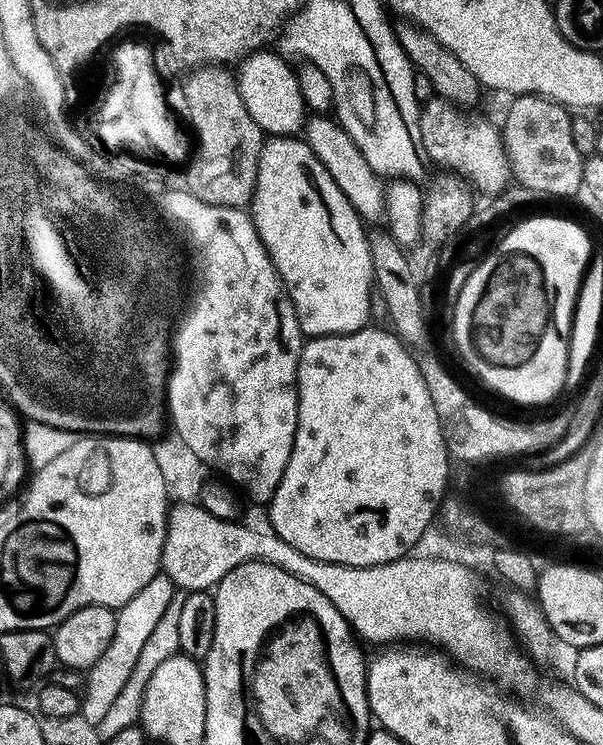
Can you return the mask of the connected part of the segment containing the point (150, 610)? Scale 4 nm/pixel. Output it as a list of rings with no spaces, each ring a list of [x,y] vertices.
[[[158,574],[150,578],[150,582],[146,582],[146,586],[142,586],[142,590],[138,590],[138,594],[134,594],[134,598],[130,598],[130,602],[126,602],[116,612],[114,638],[110,646],[106,646],[106,654],[102,654],[102,658],[98,658],[98,662],[94,662],[94,666],[87,669],[88,681],[84,684],[84,692],[82,688],[79,715],[84,716],[88,726],[102,722],[110,706],[114,706],[118,694],[122,694],[122,686],[126,686],[130,672],[142,651],[143,643],[148,641],[154,626],[158,625],[158,620],[169,606],[173,591],[171,578]]]

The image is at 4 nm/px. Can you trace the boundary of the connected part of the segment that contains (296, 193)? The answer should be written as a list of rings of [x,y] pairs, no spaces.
[[[296,136],[265,139],[260,151],[256,192],[252,196],[250,215],[268,257],[280,275],[288,299],[292,301],[292,309],[296,312],[300,331],[305,337],[345,336],[347,332],[356,332],[369,323],[368,311],[372,308],[372,296],[374,298],[369,233],[364,233],[365,225],[350,206],[346,194],[338,190],[326,166],[318,162],[303,139]]]

